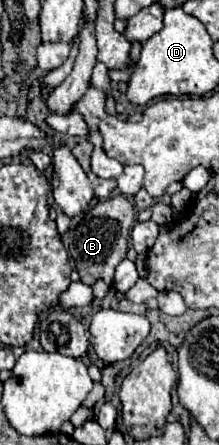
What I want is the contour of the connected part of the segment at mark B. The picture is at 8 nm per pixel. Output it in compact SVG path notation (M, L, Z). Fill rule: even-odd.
M118 194L108 200L100 200L92 210L88 210L78 226L68 232L68 252L74 258L74 266L80 274L80 280L92 286L98 278L104 278L106 284L112 284L116 266L126 258L130 230L136 224L134 204Z

